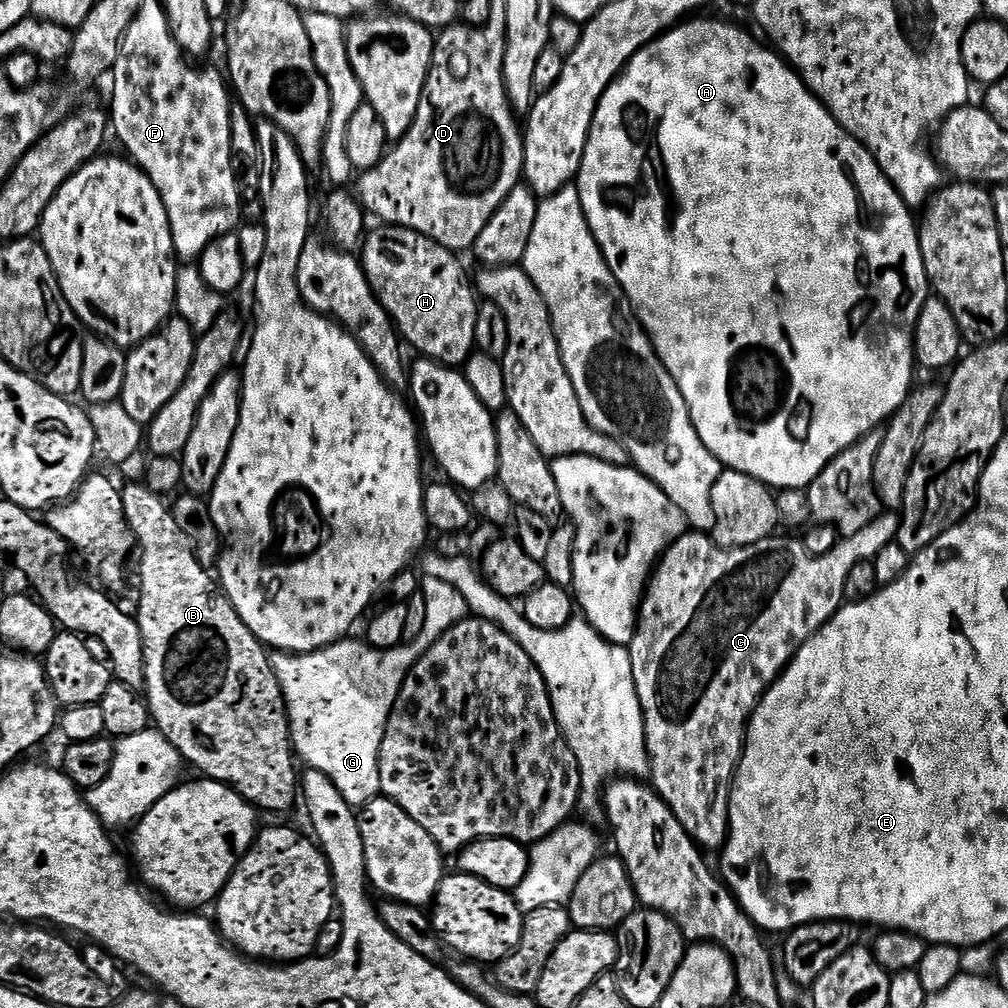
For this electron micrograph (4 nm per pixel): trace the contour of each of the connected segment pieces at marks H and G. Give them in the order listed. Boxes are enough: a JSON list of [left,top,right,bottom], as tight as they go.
[[362,226,478,366],[271,576,469,810]]

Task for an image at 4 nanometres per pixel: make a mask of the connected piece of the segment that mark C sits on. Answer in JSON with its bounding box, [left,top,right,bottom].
[627,510,900,849]

